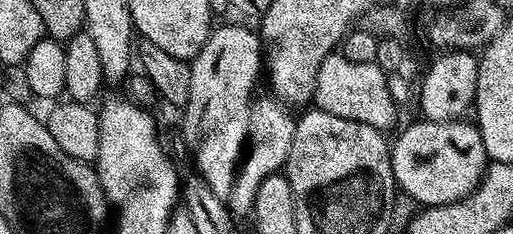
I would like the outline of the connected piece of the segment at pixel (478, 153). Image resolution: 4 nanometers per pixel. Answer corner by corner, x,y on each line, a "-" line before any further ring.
417,119
414,125
409,125
394,140
391,145
393,159
393,178
397,181
398,190
406,193
413,201
418,201
418,206
428,207
431,205
446,205
463,199
473,191
481,181
487,168
487,158
481,132
476,124
468,120
458,119
455,121
426,121

